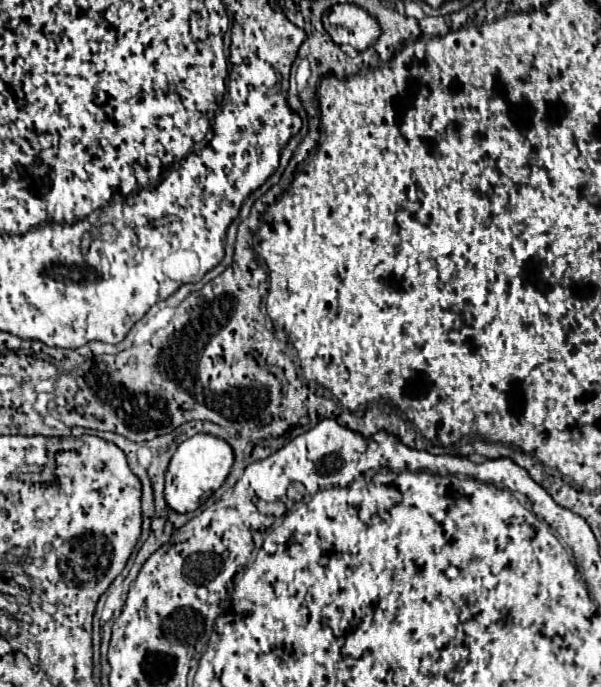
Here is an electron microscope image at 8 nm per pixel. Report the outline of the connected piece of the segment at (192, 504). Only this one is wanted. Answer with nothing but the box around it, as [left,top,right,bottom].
[165,434,233,514]

